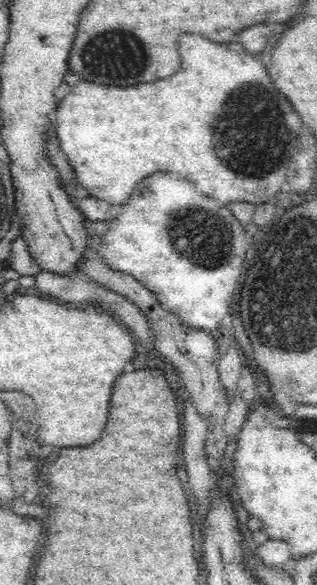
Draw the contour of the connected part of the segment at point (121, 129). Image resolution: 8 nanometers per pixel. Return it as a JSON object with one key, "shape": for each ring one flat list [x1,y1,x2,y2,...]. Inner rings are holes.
{"shape":[[181,34,179,54,183,60,183,72,173,78,145,82,139,86,103,86,83,80,71,86,71,92,57,102,52,114,54,126,61,149,76,171,75,180,86,188,90,196,121,206,139,178,147,176,153,168,153,172,165,170,185,174,201,194,221,200,223,204,239,200,251,204,267,203,279,188,286,188,283,182,286,182,287,164,297,148,297,136,301,130,297,112,273,86,267,68,255,60,255,56,247,54,239,42,215,44,203,36],[215,120,217,128,199,128,207,126,207,122,211,126]]}

